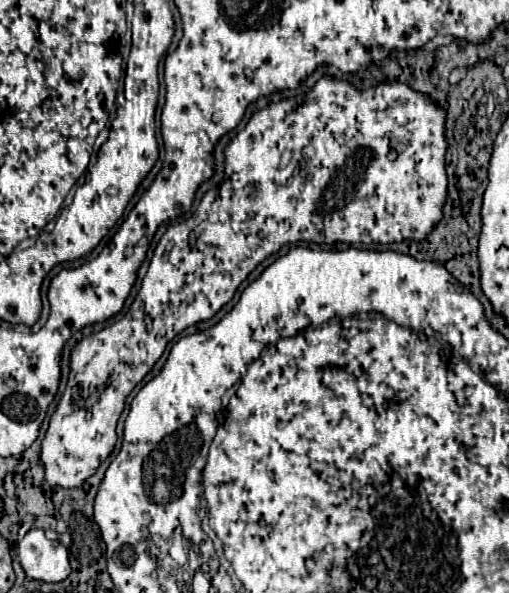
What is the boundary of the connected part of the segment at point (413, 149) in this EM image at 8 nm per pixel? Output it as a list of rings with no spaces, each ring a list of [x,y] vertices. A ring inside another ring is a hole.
[[[331,75],[321,77],[311,91],[303,93],[303,95],[295,95],[291,99],[283,99],[277,103],[269,103],[267,107],[263,107],[261,111],[255,111],[253,117],[249,119],[245,131],[241,131],[239,135],[235,135],[227,147],[225,147],[225,177],[223,183],[217,189],[209,189],[203,199],[201,205],[197,207],[195,215],[179,225],[169,225],[167,231],[163,233],[149,271],[143,279],[143,285],[133,301],[133,305],[129,307],[127,315],[123,319],[119,319],[113,325],[107,325],[105,329],[91,333],[89,337],[81,339],[73,349],[71,349],[71,357],[69,357],[69,381],[65,387],[65,393],[57,405],[57,411],[51,415],[49,421],[49,429],[45,433],[45,439],[41,443],[41,465],[45,467],[45,481],[51,487],[63,487],[63,489],[79,489],[85,487],[87,479],[97,471],[97,467],[111,455],[115,443],[117,443],[117,421],[119,415],[123,413],[125,407],[125,399],[127,395],[133,391],[133,387],[137,385],[135,375],[139,371],[145,369],[153,369],[155,363],[159,361],[159,357],[163,355],[165,347],[169,341],[173,341],[183,329],[201,323],[201,321],[209,321],[225,303],[229,303],[237,291],[237,287],[247,279],[247,275],[263,261],[267,259],[271,253],[277,253],[285,243],[295,243],[295,241],[311,241],[311,243],[349,243],[349,245],[357,245],[357,243],[399,243],[399,241],[423,241],[427,239],[427,235],[439,225],[439,219],[443,219],[443,203],[447,201],[447,173],[445,173],[445,155],[449,149],[449,141],[445,137],[445,123],[447,123],[447,111],[445,107],[439,107],[439,103],[431,103],[431,97],[427,93],[415,91],[409,85],[395,81],[395,83],[381,83],[375,85],[371,89],[359,91],[355,85],[351,85],[345,79],[337,79]]]

